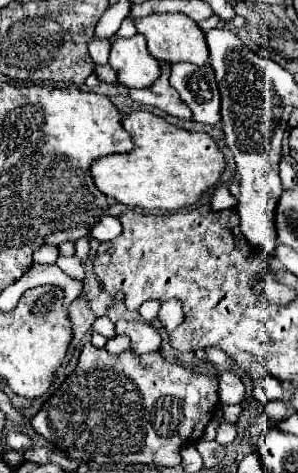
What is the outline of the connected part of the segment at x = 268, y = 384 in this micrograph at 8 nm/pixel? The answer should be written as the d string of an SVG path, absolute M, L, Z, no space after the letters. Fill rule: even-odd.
M264 376L264 378L256 380L254 396L262 404L272 402L272 400L282 400L282 386L274 376Z

